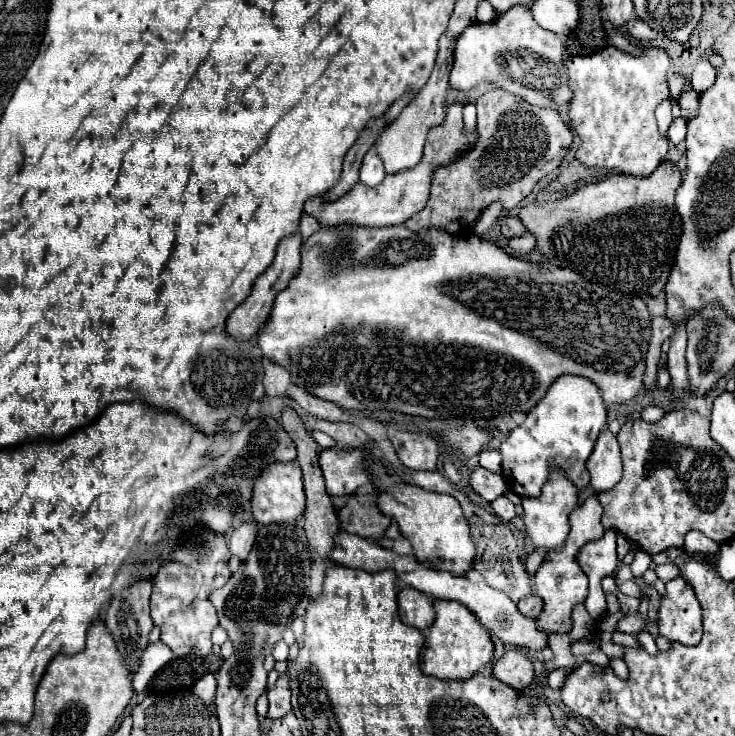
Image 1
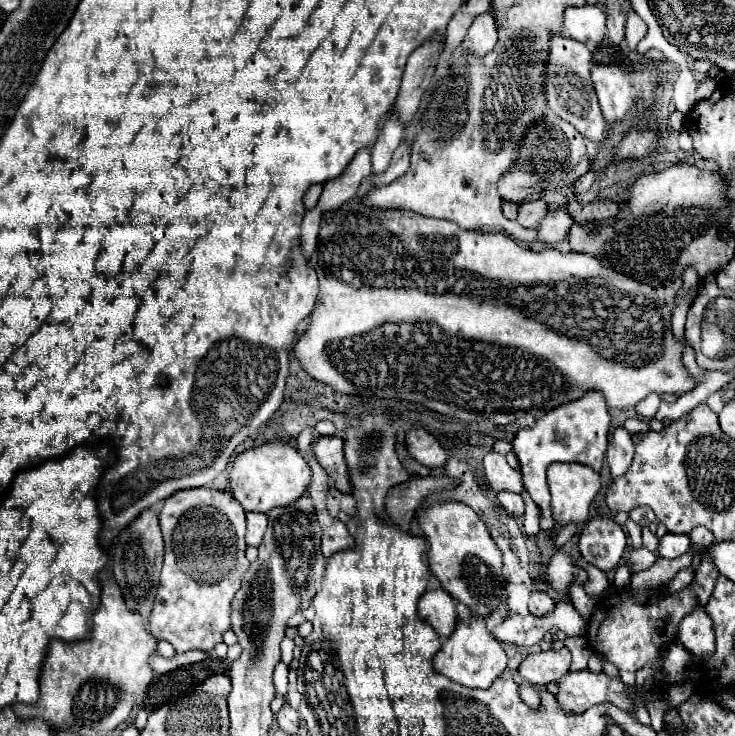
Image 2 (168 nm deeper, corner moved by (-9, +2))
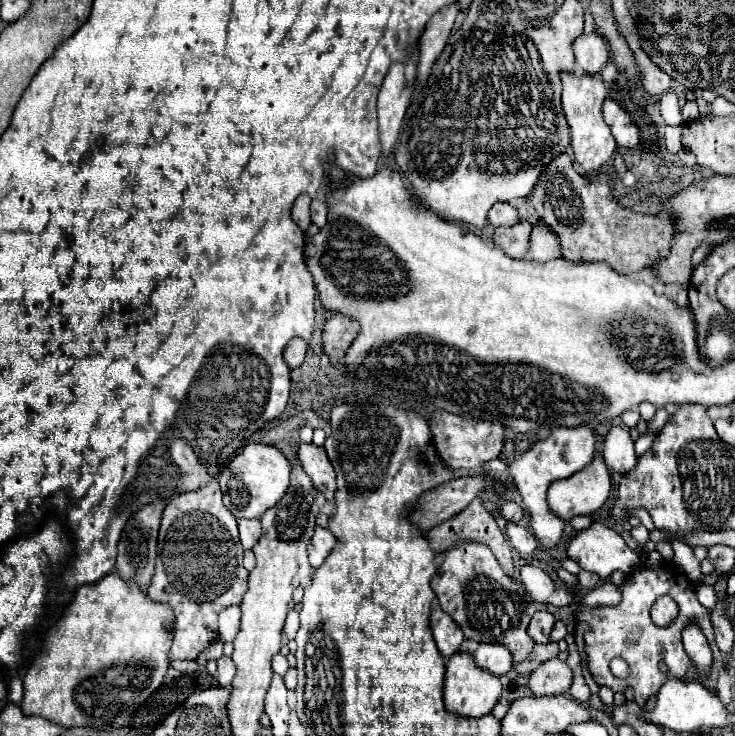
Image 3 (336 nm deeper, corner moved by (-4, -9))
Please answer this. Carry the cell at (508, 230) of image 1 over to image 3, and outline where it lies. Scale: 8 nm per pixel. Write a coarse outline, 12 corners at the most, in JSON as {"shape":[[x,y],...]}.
{"shape":[[495,204],[487,216],[491,226],[519,222],[517,208]]}

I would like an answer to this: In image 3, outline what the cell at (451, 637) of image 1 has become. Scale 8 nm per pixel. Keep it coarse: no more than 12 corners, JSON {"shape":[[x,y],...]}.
{"shape":[[467,654],[447,660],[445,708],[481,718],[501,696],[501,682]]}

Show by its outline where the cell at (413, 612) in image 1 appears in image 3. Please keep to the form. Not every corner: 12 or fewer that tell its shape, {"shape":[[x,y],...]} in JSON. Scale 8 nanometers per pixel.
{"shape":[[441,608],[431,630],[443,658],[461,650],[463,630]]}

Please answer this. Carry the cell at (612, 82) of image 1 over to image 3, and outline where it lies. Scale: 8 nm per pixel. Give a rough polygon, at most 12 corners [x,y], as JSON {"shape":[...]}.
{"shape":[[611,98],[603,118],[617,144],[635,148],[639,130],[631,116]]}

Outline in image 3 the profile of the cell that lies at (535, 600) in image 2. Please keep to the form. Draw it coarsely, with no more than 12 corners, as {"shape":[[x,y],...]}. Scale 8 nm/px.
{"shape":[[537,610],[527,632],[537,644],[549,644],[555,616]]}

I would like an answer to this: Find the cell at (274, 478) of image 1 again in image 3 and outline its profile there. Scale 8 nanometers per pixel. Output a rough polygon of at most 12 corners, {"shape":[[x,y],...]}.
{"shape":[[247,444],[219,484],[235,518],[259,518],[289,486],[275,446]]}

